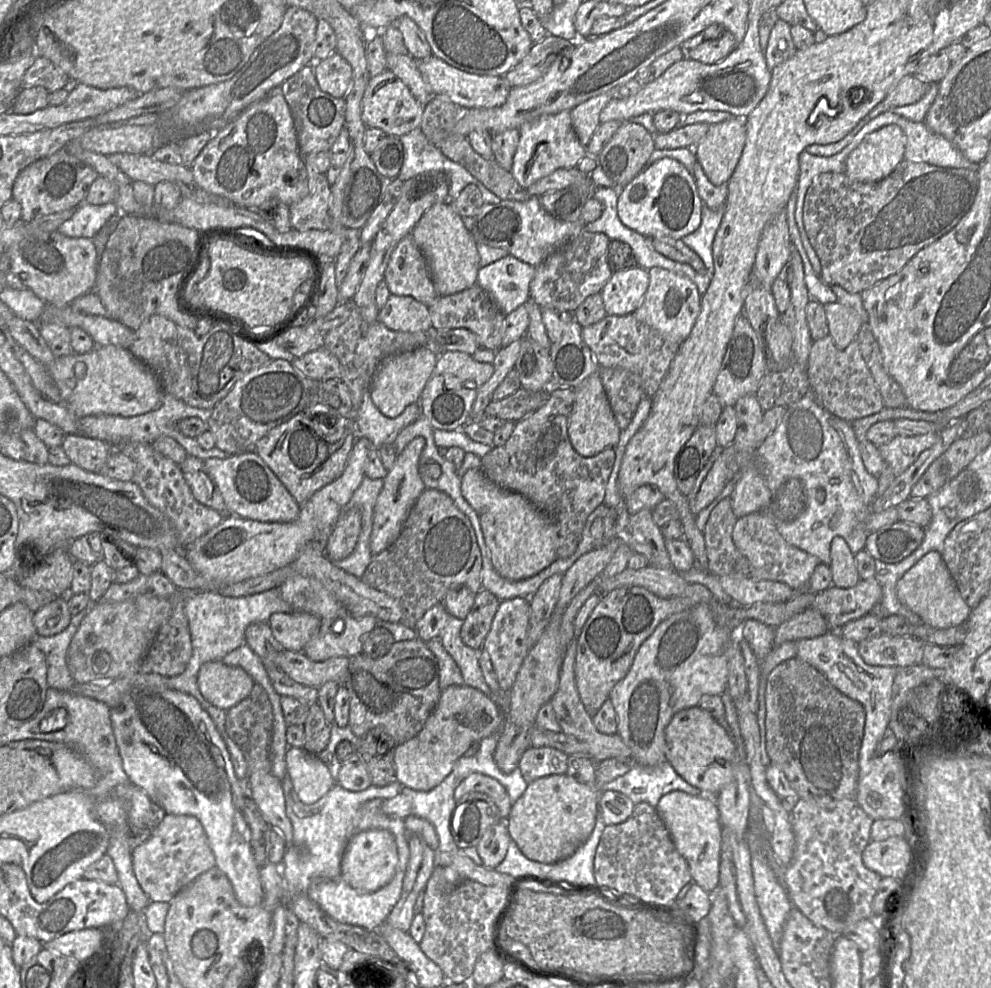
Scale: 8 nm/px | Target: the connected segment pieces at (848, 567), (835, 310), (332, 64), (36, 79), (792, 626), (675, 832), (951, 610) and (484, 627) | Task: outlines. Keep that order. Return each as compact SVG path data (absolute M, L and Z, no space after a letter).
M835 537L830 545L832 584L837 588L854 587L860 580L854 555L841 537Z
M839 302L825 305L825 313L829 328L829 335L832 337L835 346L843 350L856 336L863 325L858 313Z
M336 51L325 60L313 63L319 88L336 98L344 98L352 84L352 68Z
M40 55L22 77L23 86L43 86L49 93L64 88L69 79L62 69Z
M808 609L775 628L773 647L788 641L799 641L825 635L830 632L823 615Z
M676 790L663 795L655 808L666 825L677 851L687 861L692 882L709 893L713 892L719 886L722 840L722 824L716 800Z
M937 551L925 554L899 579L896 595L923 623L937 629L964 624L972 610L961 597L941 554Z
M482 589L476 593L474 604L463 620L460 636L463 643L480 650L488 635L500 600L491 592Z

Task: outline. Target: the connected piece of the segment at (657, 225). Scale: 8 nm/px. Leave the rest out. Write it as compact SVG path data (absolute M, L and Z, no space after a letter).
M662 158L620 189L617 214L626 227L646 237L681 239L700 226L702 205L692 173L677 160Z

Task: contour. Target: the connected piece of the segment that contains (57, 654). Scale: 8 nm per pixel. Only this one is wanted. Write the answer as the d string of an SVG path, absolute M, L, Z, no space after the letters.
M91 605L80 611L69 625L54 636L36 636L33 643L39 648L46 658L47 685L60 691L69 691L76 685L67 666L67 651L71 640L77 632L82 620L88 614Z

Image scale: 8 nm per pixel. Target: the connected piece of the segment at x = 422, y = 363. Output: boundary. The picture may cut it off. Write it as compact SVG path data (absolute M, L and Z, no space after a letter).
M423 346L385 358L378 366L369 389L370 397L379 411L388 418L399 416L407 406L418 403L437 363L438 356Z

